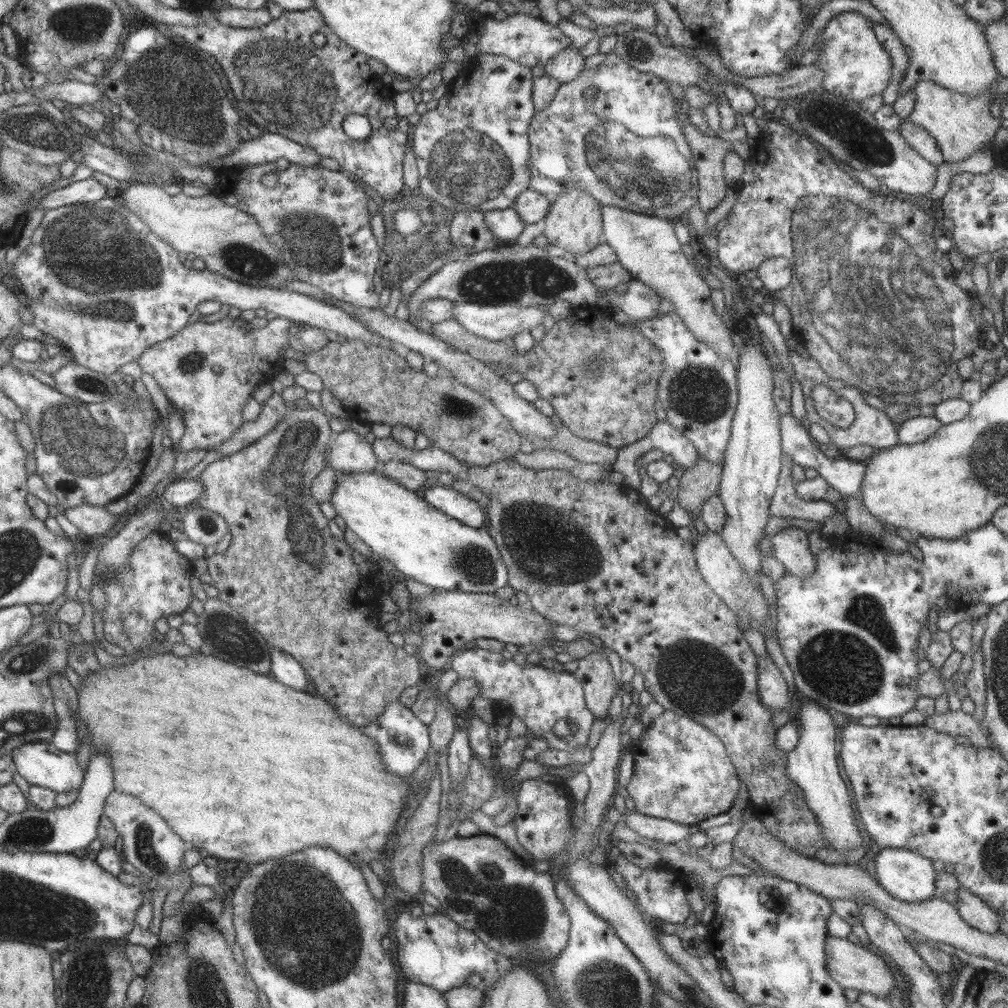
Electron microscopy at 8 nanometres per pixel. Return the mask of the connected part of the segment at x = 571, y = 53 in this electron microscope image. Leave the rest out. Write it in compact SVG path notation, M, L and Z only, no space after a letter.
M566 46L559 54L548 59L544 64L544 74L556 78L557 82L571 82L583 70L584 58L579 54L579 48Z

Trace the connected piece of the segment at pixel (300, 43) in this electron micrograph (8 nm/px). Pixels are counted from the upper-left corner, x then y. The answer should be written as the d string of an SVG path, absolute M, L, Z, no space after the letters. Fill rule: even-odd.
M311 7L307 10L283 10L281 15L277 18L272 18L267 24L258 26L255 28L235 28L221 24L215 17L207 18L204 21L199 21L193 26L181 26L178 24L165 25L169 34L174 34L174 39L181 41L182 43L191 46L198 52L202 52L208 59L216 61L216 64L220 66L221 77L225 78L225 90L229 90L229 98L233 98L233 108L235 112L239 114L239 118L249 121L249 123L257 124L260 126L262 133L274 133L285 137L285 139L297 142L301 147L309 148L313 150L321 158L330 158L338 162L340 171L348 174L350 177L360 181L363 185L371 187L377 194L383 198L383 201L389 201L397 199L400 196L401 190L403 190L403 168L402 162L405 155L405 150L409 146L409 134L411 131L411 125L403 117L399 118L397 125L393 131L387 131L382 122L385 118L397 117L393 96L395 92L390 86L385 86L380 77L375 76L369 67L367 66L368 57L365 54L361 54L353 50L346 42L343 42L326 24L322 14L315 8ZM349 114L361 114L369 120L371 124L371 134L369 138L362 140L351 140L347 138L342 130L342 122L345 116Z

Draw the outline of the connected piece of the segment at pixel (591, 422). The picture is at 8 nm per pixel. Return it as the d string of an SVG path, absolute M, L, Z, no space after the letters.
M597 305L572 309L566 319L555 322L529 350L522 353L516 351L516 355L503 341L490 341L475 336L455 319L433 322L431 331L439 340L481 362L499 363L507 358L508 365L522 376L519 382L513 384L515 395L529 403L533 403L537 398L547 400L554 412L553 417L558 418L579 438L619 449L647 436L657 421L653 406L658 400L657 383L664 367L662 352L641 334L634 321L628 320L623 324L617 324L611 319L608 310Z

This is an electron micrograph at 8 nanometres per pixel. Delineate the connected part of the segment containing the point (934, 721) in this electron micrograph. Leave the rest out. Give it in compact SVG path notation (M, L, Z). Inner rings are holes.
M961 708L958 710L933 714L925 717L924 725L933 728L936 732L943 732L949 736L964 736L969 739L970 744L978 747L992 748L987 736L980 730L973 714L968 714Z

